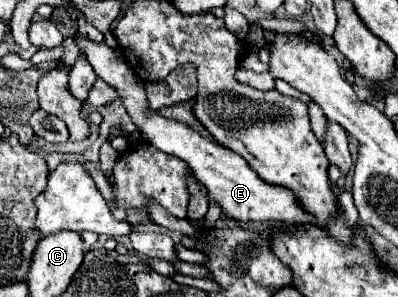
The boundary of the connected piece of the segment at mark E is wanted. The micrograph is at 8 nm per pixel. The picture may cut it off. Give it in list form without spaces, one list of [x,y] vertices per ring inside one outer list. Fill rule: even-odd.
[[[74,32],[72,40],[78,44],[82,54],[86,54],[86,60],[92,64],[96,76],[116,90],[116,94],[122,100],[122,104],[126,106],[130,118],[138,126],[142,138],[148,140],[150,144],[154,144],[158,150],[184,160],[190,166],[190,170],[194,172],[194,176],[206,186],[210,204],[218,204],[222,208],[226,220],[234,222],[236,226],[244,226],[248,220],[280,220],[286,224],[304,224],[304,222],[312,220],[312,216],[306,214],[300,208],[300,204],[294,200],[294,194],[290,190],[276,188],[272,184],[258,180],[256,172],[248,166],[248,162],[240,154],[216,144],[214,140],[202,136],[200,132],[192,130],[186,124],[166,118],[160,112],[152,110],[146,100],[144,84],[136,78],[130,64],[126,64],[124,58],[118,58],[110,46],[92,42],[80,32]]]

